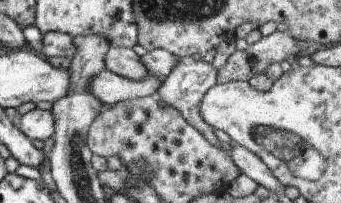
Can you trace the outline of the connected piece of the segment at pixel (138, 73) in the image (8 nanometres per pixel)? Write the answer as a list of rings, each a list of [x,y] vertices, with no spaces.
[[[110,46],[105,51],[103,64],[105,64],[105,69],[121,78],[143,80],[145,76],[149,76],[149,72],[141,64],[139,56],[130,48],[113,48]]]

